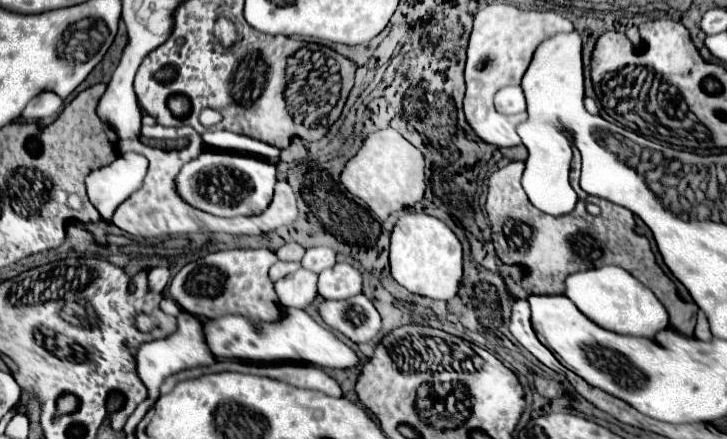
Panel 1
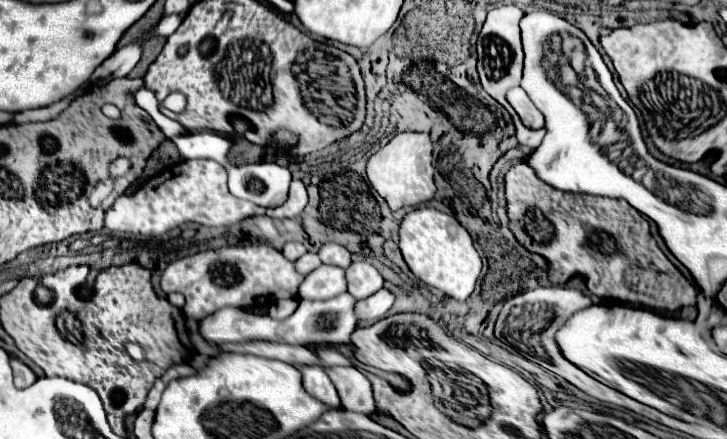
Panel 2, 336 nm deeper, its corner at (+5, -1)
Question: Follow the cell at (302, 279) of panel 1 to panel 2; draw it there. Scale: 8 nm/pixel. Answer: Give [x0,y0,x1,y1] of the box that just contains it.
[298,264,346,300]

